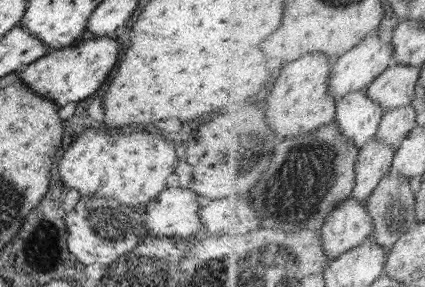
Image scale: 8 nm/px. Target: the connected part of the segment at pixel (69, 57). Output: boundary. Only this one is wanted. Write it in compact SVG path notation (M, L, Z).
M84 35L77 42L62 49L49 50L45 55L17 72L17 76L28 89L36 95L53 100L55 104L63 106L67 102L79 102L91 96L105 80L113 64L117 62L119 43L113 37L93 37Z

